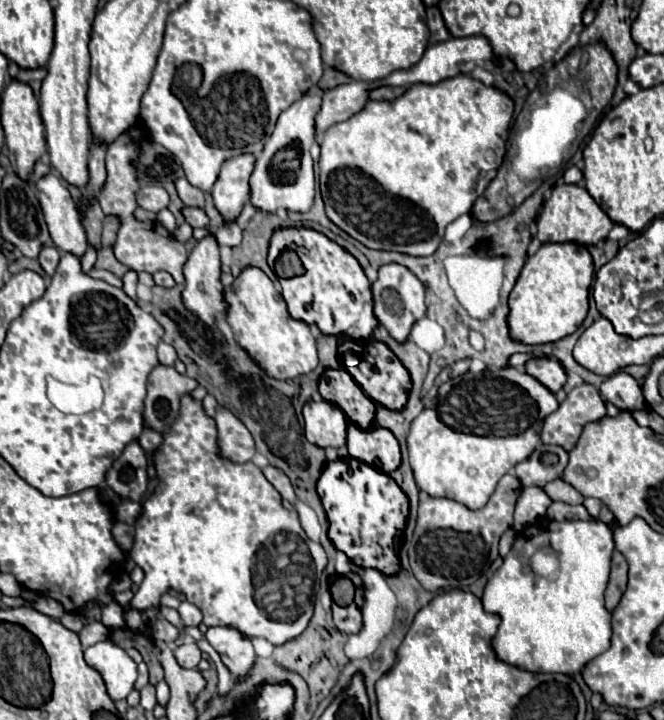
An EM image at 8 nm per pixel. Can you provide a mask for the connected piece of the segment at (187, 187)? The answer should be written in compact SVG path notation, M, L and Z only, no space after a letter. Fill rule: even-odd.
M177 178L175 180L175 186L177 186L177 194L179 198L183 200L185 206L197 206L197 208L203 208L205 204L205 196L199 188L193 188L187 178Z

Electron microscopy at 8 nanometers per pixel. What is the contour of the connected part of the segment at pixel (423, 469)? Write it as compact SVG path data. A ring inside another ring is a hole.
M503 368L485 374L467 372L441 384L437 406L423 410L411 424L407 436L409 462L417 486L429 496L443 496L465 504L469 510L479 510L495 492L497 482L521 460L527 460L539 444L539 432L549 414L557 410L555 396L527 372Z

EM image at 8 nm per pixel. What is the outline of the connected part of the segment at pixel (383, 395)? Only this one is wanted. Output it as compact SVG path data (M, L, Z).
M345 338L339 344L337 352L339 352L339 364L345 366L345 370L353 376L353 380L373 402L391 410L401 410L407 404L407 396L411 390L411 376L383 342Z

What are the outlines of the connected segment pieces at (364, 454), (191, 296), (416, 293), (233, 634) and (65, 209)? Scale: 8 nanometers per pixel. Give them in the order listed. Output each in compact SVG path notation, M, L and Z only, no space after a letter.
M349 424L347 428L347 448L349 456L357 458L385 474L393 472L401 464L399 442L387 428L357 428L357 424Z
M207 234L203 236L195 248L189 254L189 260L185 264L185 290L183 290L183 302L187 306L187 310L191 310L197 320L201 320L203 324L207 324L209 328L217 326L215 324L215 312L225 314L227 304L223 300L223 286L219 282L219 274L221 274L221 262L219 262L219 244L215 240L215 236Z
M389 264L379 270L379 278L373 284L373 300L375 300L375 316L381 326L387 328L389 336L397 340L399 344L405 344L411 332L411 326L425 316L425 286L413 272L409 272L405 266Z
M213 626L205 632L209 644L219 652L225 666L231 670L233 678L243 680L255 662L255 650L247 636L243 636L233 626Z
M49 172L35 182L35 188L53 244L63 252L83 256L87 250L87 234L65 182L55 172Z

